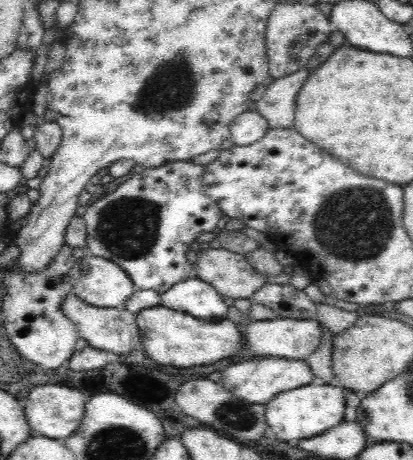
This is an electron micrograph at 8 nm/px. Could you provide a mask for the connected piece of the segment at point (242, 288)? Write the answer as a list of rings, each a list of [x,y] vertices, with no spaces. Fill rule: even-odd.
[[[209,248],[196,253],[192,276],[211,284],[222,297],[251,299],[266,279],[241,255],[226,249]]]

